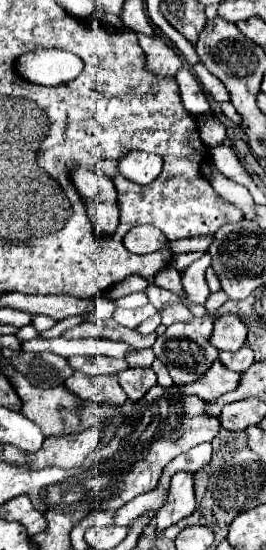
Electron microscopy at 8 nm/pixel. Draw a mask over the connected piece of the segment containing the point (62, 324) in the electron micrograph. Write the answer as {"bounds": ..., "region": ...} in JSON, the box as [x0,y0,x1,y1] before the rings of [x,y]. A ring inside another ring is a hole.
{"bounds":[40,314,87,339],"region":[[[83,314],[83,318],[82,316],[79,315],[64,319],[62,321],[57,322],[57,324],[51,329],[41,332],[40,335],[42,335],[42,337],[46,339],[59,337],[66,330],[80,324],[82,320],[85,321],[86,318],[87,318],[87,314]]]}

